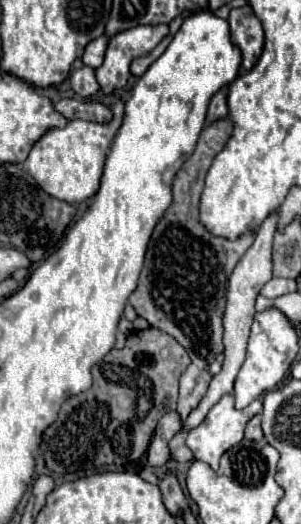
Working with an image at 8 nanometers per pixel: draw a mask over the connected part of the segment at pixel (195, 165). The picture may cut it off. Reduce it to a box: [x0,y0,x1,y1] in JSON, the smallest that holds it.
[129,119,255,419]

